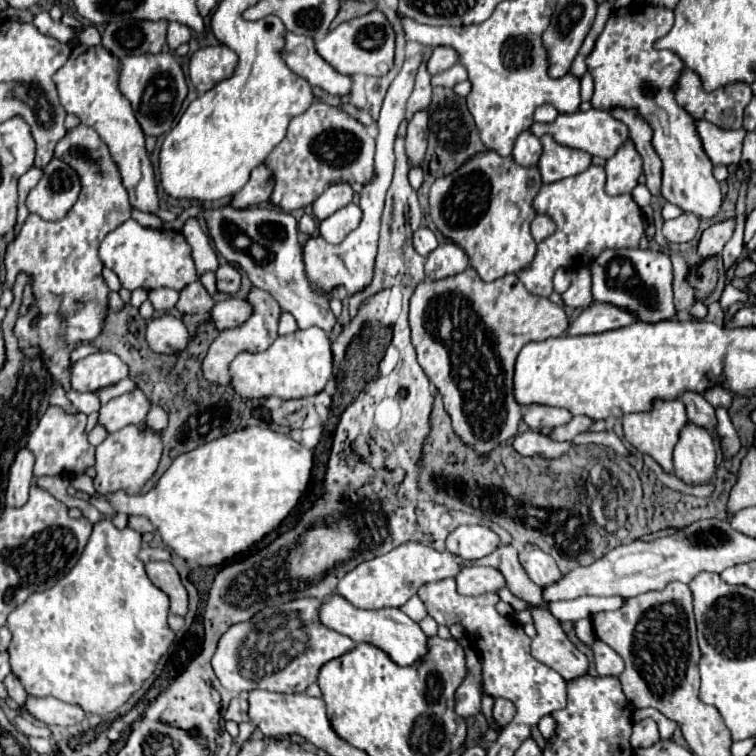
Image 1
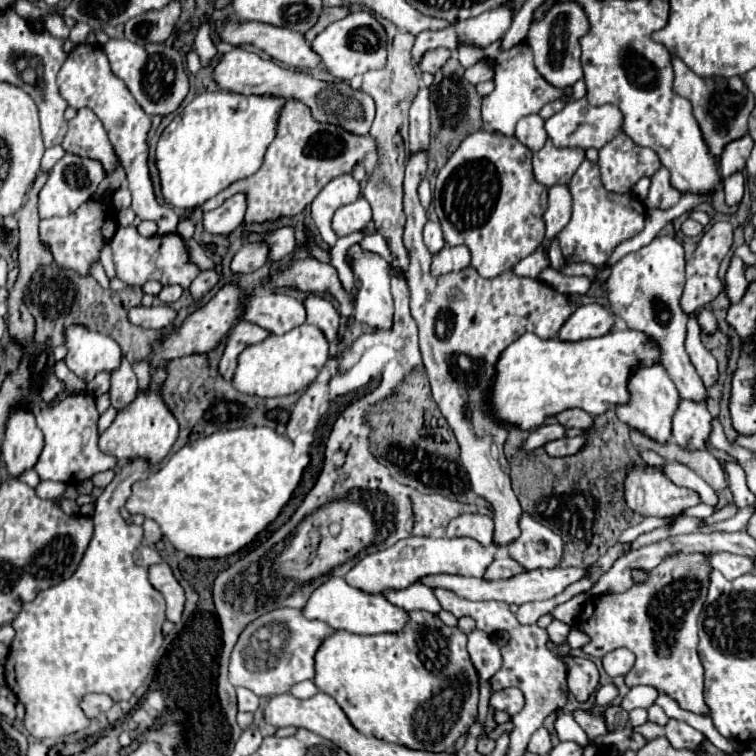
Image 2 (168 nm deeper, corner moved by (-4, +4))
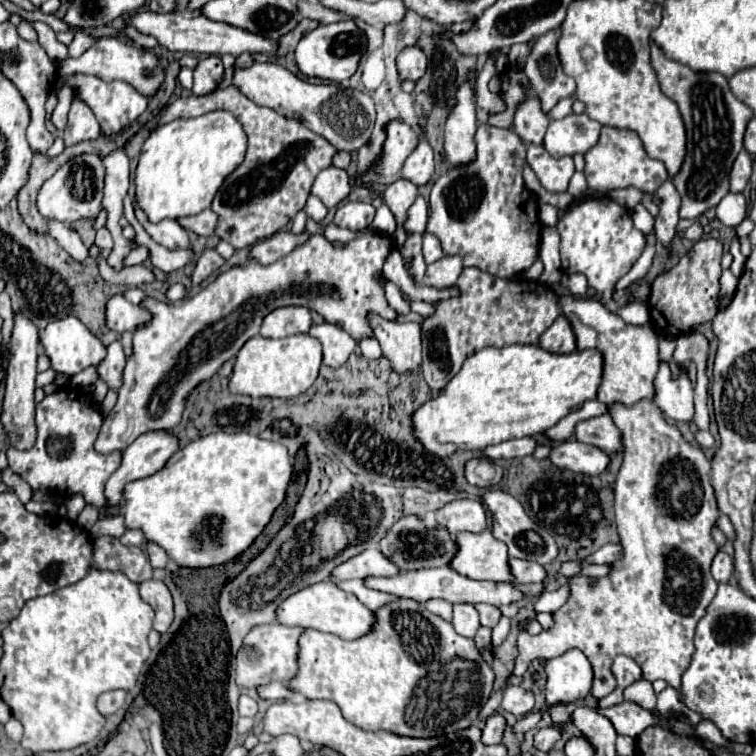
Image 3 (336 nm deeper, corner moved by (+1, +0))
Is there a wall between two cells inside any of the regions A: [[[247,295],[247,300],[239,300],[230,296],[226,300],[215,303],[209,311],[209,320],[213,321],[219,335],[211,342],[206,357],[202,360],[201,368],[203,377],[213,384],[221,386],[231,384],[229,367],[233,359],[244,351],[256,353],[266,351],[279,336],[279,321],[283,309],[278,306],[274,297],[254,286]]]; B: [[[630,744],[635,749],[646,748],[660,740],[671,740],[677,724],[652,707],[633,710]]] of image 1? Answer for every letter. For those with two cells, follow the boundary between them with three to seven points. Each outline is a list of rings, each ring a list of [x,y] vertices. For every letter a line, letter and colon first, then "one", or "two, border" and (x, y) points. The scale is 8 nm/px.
A: two, border (247, 300), (251, 308), (249, 317), (235, 327), (219, 332)
B: two, border (634, 721), (645, 716), (650, 717), (655, 722), (661, 739)

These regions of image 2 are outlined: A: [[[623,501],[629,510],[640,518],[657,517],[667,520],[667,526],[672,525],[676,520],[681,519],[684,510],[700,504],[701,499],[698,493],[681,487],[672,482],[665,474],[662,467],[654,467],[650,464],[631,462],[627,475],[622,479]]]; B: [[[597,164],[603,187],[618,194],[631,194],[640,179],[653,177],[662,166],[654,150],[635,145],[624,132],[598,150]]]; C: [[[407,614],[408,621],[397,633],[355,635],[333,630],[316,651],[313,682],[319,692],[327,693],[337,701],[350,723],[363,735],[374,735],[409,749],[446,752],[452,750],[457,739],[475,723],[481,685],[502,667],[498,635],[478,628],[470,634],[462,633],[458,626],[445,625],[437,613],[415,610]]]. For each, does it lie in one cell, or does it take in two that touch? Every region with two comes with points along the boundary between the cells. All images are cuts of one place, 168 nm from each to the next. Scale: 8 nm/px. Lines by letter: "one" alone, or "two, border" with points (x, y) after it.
A: one
B: one
C: two, border (467, 634), (467, 653), (477, 670), (478, 681), (481, 684)

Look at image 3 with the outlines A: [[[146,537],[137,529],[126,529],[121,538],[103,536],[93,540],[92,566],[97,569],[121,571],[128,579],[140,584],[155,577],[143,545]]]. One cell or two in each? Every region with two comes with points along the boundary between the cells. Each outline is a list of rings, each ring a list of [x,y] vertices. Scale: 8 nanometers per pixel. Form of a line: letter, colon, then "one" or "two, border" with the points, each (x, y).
A: two, border (120, 538), (119, 540), (122, 543), (142, 547)

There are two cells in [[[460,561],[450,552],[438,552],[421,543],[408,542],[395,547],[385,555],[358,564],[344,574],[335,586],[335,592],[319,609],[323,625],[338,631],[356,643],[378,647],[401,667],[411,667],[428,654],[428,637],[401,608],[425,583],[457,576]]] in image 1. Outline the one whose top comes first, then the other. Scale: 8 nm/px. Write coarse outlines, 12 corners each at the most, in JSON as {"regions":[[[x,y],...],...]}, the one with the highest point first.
{"regions":[[[408,542],[358,564],[335,594],[357,609],[402,608],[460,561]],[[334,593],[323,625],[369,643],[398,666],[428,654],[429,638],[401,608],[357,609]]]}

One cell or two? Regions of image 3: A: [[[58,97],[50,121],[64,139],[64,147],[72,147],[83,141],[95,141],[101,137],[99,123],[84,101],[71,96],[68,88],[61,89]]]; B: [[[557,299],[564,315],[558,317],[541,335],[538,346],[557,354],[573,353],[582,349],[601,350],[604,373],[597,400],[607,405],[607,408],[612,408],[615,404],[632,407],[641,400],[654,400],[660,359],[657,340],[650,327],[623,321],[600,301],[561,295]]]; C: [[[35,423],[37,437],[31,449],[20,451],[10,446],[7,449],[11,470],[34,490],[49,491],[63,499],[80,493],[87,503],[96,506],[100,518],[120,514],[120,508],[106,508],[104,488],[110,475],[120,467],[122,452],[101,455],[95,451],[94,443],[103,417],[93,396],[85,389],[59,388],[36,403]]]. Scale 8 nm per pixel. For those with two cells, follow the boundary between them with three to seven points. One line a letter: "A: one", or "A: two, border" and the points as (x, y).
A: two, border (73, 97), (67, 113), (67, 122), (60, 133)
B: two, border (564, 313), (572, 327), (578, 349)
C: one

